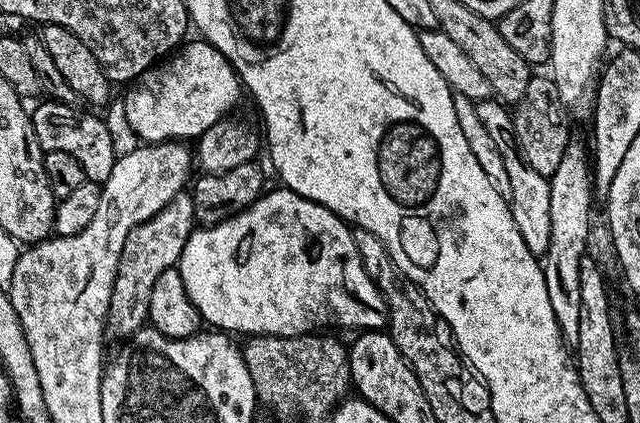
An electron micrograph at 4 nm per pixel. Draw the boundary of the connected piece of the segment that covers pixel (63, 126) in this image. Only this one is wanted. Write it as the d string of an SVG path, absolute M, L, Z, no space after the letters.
M38 101L38 106L32 107L31 110L35 136L41 149L46 152L67 152L67 156L75 156L88 181L105 183L119 157L119 150L113 147L113 134L109 131L108 124L93 114L84 114L83 111L76 110L78 107L68 102L44 101Z

